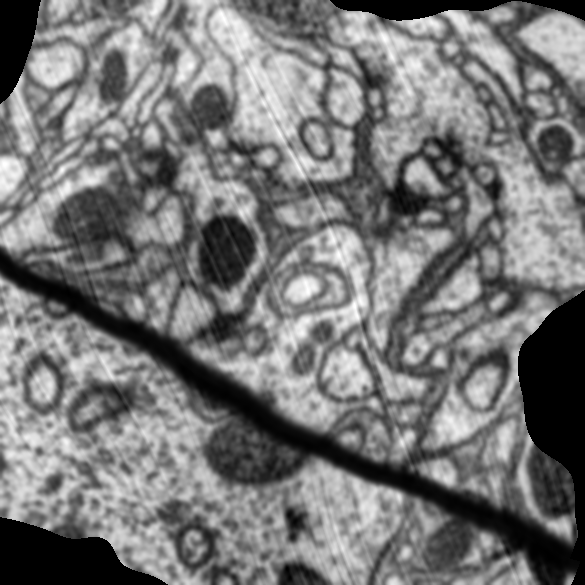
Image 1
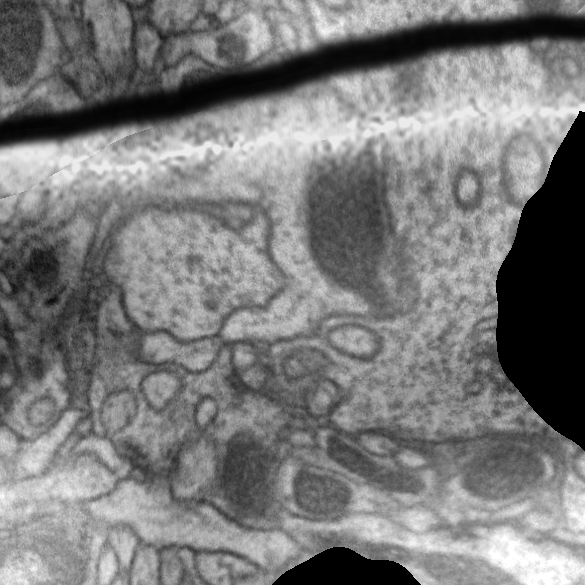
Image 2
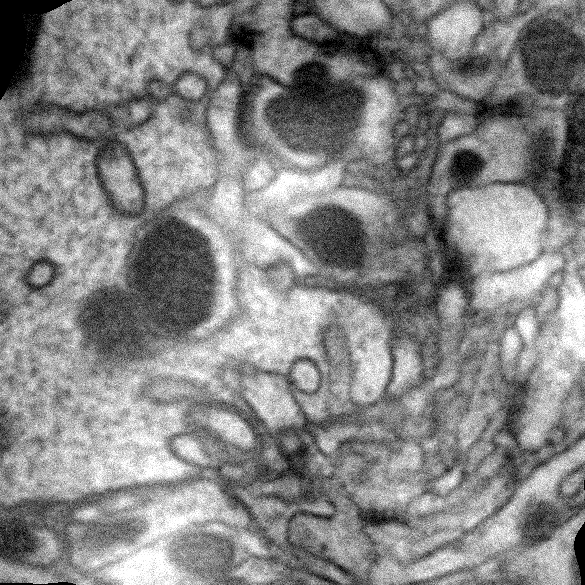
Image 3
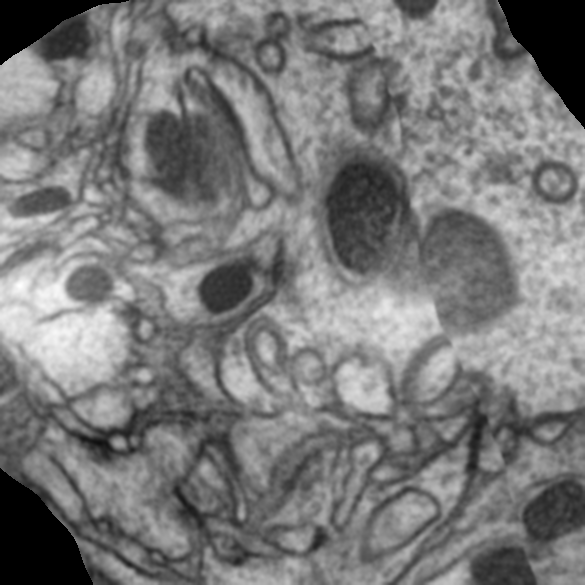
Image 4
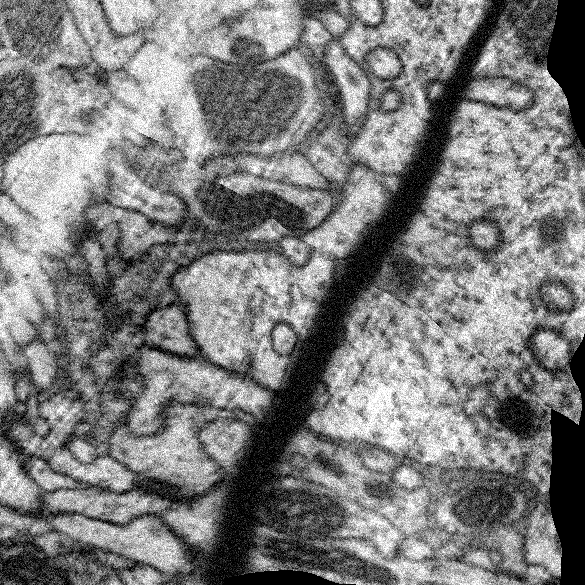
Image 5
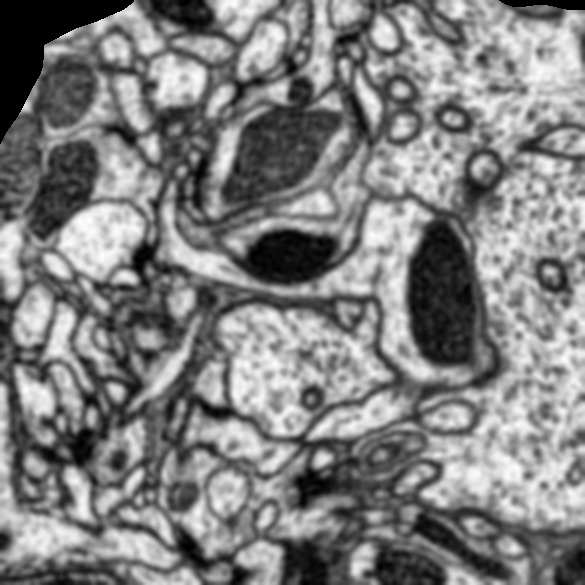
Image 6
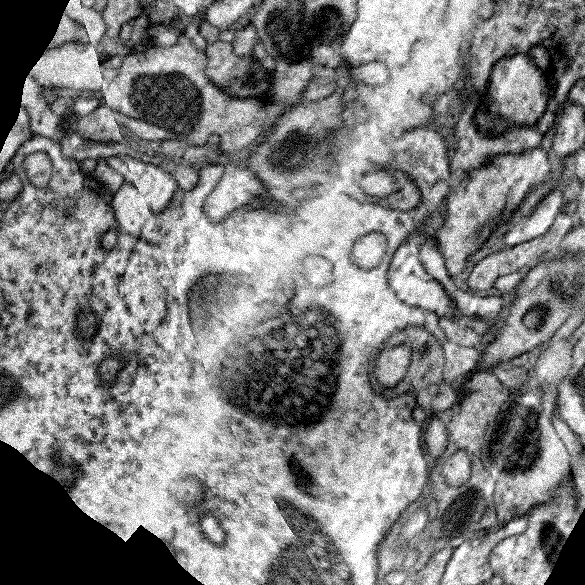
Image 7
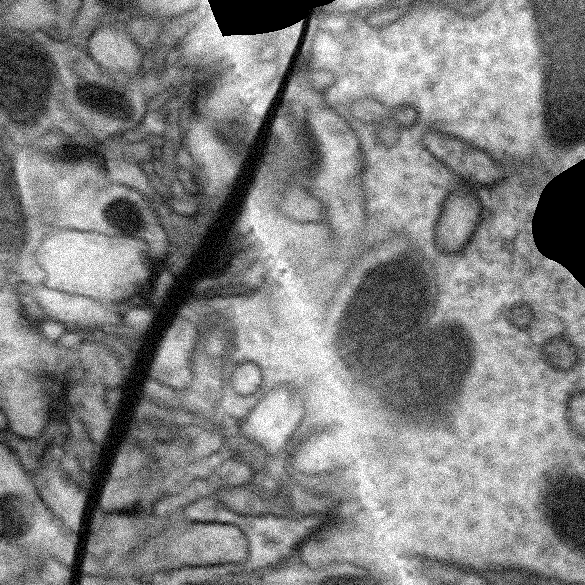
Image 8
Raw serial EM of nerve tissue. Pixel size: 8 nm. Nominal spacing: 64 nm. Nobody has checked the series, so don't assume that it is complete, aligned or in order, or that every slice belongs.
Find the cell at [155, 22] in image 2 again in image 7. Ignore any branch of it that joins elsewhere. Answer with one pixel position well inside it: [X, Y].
[89, 66]

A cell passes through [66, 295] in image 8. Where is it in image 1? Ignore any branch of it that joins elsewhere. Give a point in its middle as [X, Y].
[345, 102]

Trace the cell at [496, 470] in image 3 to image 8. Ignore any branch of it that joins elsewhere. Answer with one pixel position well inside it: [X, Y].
[69, 464]

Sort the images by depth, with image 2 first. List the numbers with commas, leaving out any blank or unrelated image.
2, 6, 5, 3, 8, 4, 1, 7

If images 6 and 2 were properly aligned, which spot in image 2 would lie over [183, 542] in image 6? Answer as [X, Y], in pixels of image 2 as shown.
[126, 455]

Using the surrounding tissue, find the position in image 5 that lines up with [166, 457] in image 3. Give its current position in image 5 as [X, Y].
[336, 410]

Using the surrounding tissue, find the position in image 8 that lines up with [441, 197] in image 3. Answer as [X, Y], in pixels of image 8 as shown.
[150, 242]

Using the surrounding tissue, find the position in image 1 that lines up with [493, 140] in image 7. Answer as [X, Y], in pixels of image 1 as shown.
[409, 223]

